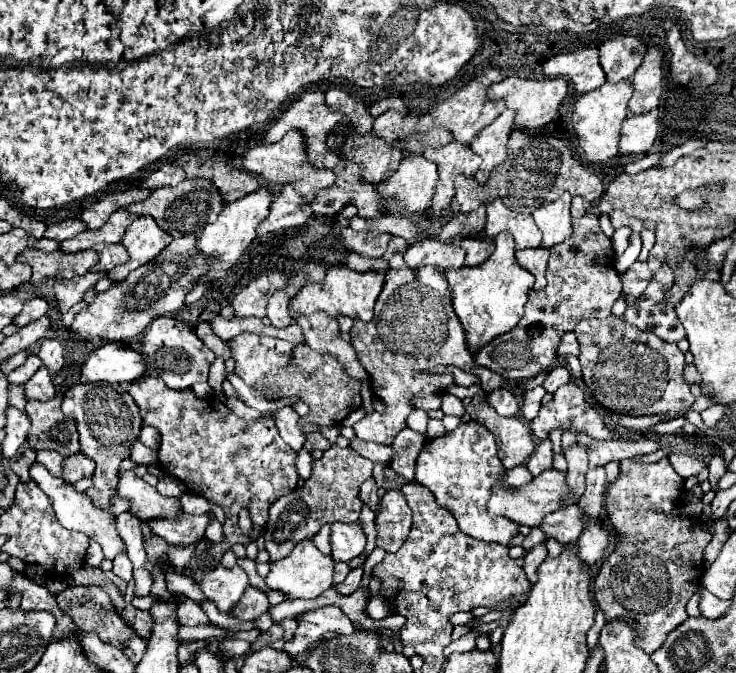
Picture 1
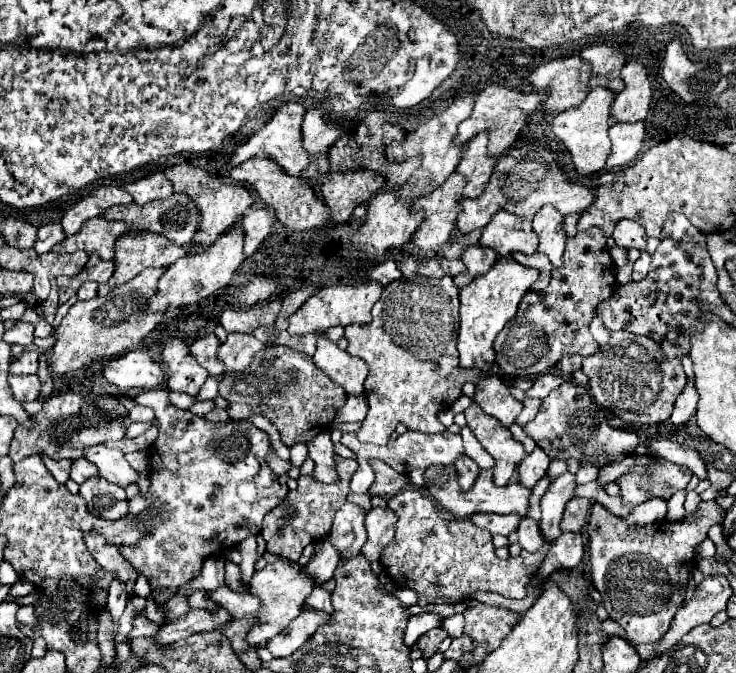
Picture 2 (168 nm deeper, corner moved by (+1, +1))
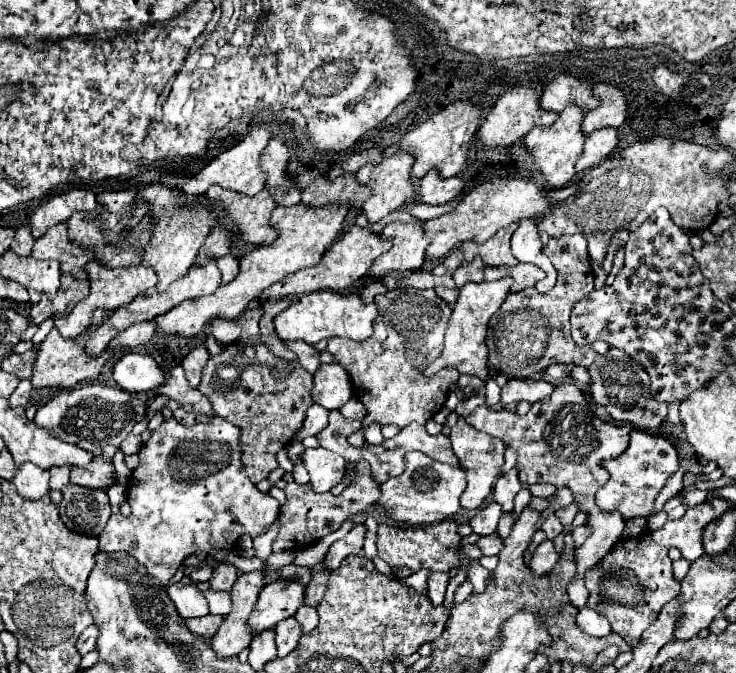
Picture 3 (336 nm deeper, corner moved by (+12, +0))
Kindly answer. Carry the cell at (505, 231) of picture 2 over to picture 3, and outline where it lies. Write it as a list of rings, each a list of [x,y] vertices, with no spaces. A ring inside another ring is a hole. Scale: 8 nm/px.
[[[516,223],[502,227],[496,231],[496,235],[492,239],[488,239],[486,243],[462,243],[462,251],[464,251],[464,261],[472,261],[474,257],[480,257],[484,261],[484,265],[488,267],[498,266],[515,266],[518,260],[512,255],[510,247],[510,237],[516,230]]]

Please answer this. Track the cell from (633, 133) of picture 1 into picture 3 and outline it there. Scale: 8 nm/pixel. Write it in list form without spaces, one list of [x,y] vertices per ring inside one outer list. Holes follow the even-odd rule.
[[[608,127],[608,129],[600,129],[600,131],[594,131],[592,135],[586,137],[586,143],[584,143],[584,151],[582,155],[578,157],[576,161],[576,171],[586,171],[586,169],[592,169],[596,165],[600,165],[618,145],[618,131]]]

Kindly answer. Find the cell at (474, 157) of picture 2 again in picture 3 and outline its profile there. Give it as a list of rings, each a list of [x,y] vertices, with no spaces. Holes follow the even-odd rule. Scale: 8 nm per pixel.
[[[430,171],[418,183],[418,199],[428,205],[442,205],[458,197],[462,193],[462,187],[464,187],[462,179],[458,177],[440,179],[436,171]]]

